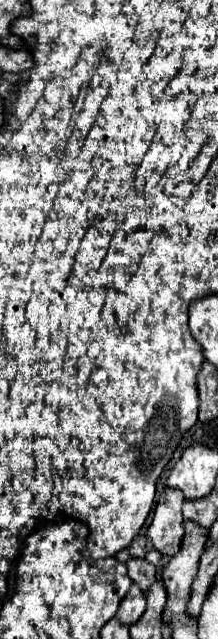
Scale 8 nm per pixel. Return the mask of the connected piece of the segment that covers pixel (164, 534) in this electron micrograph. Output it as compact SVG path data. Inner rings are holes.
M165 489L157 501L151 527L147 529L147 537L153 541L153 547L167 557L173 557L179 551L183 539L183 501L185 497L181 491Z

